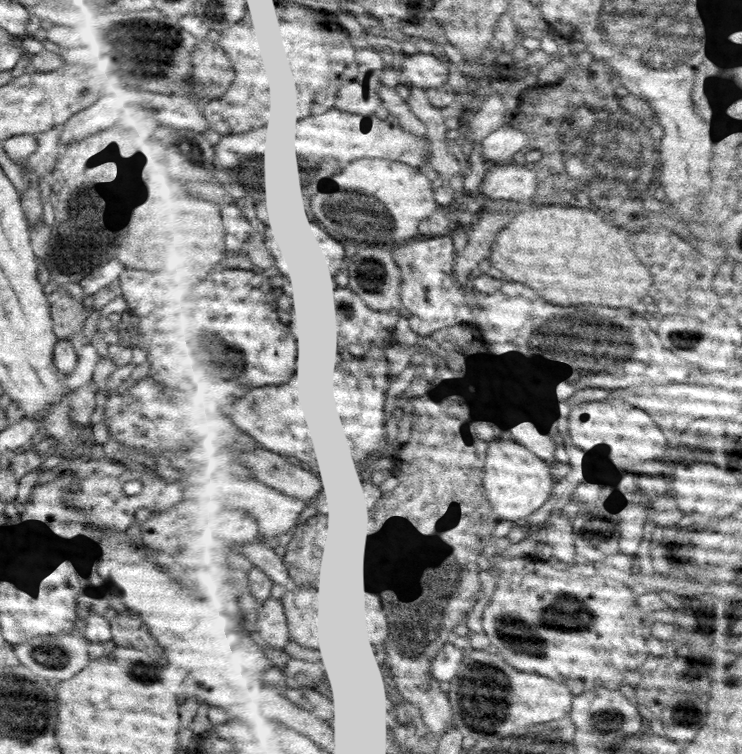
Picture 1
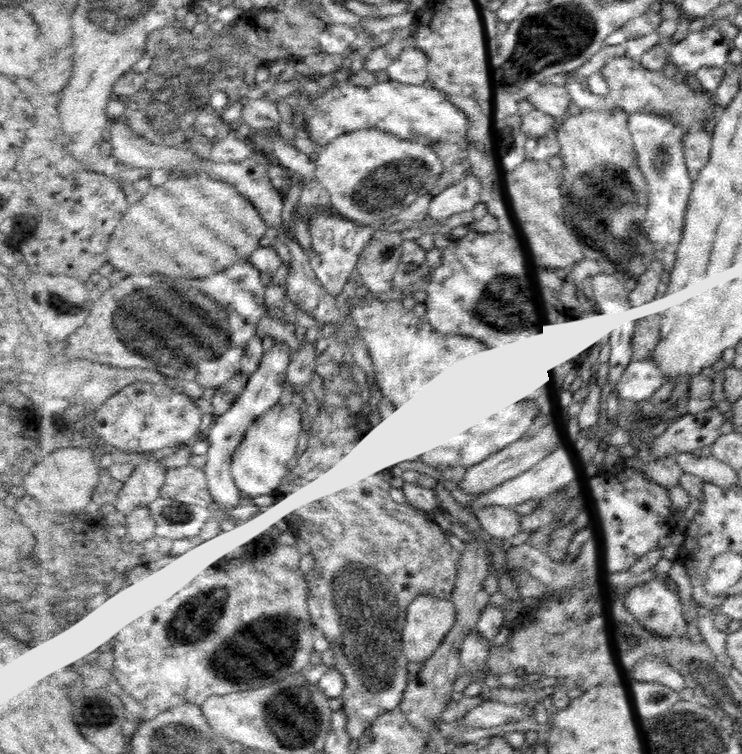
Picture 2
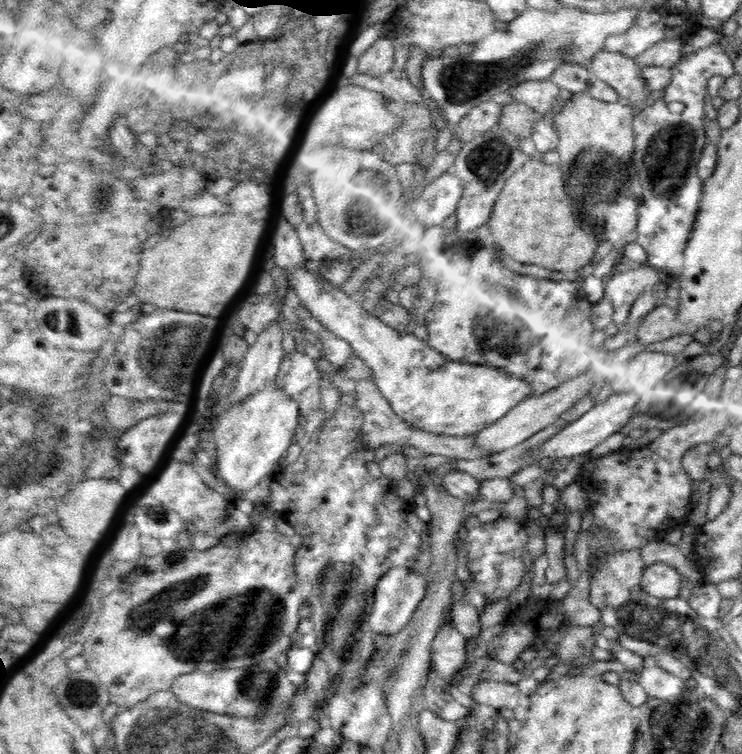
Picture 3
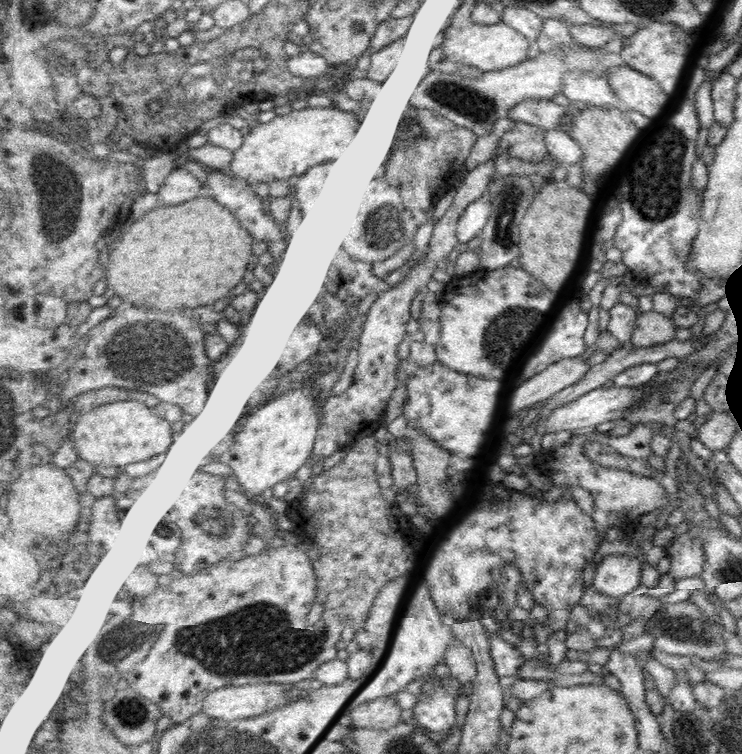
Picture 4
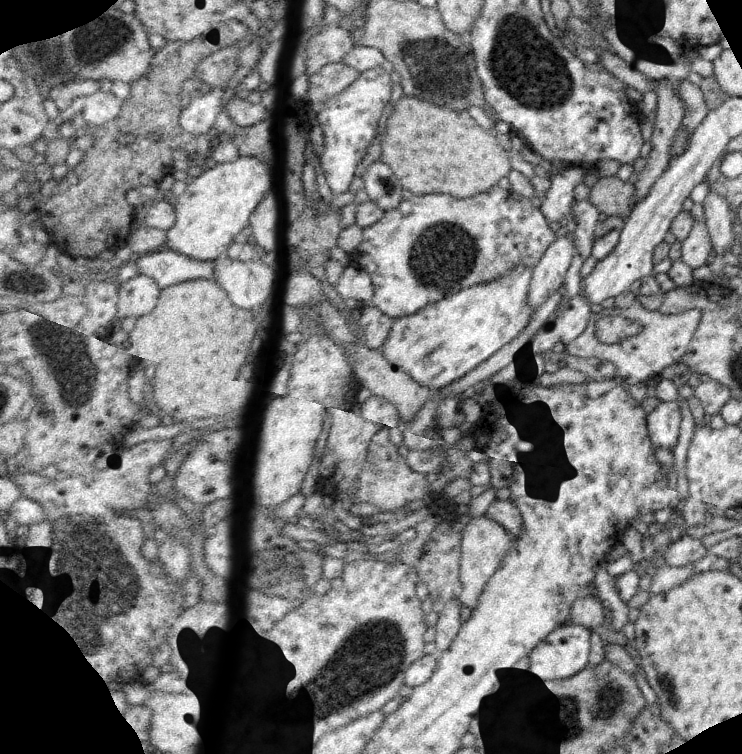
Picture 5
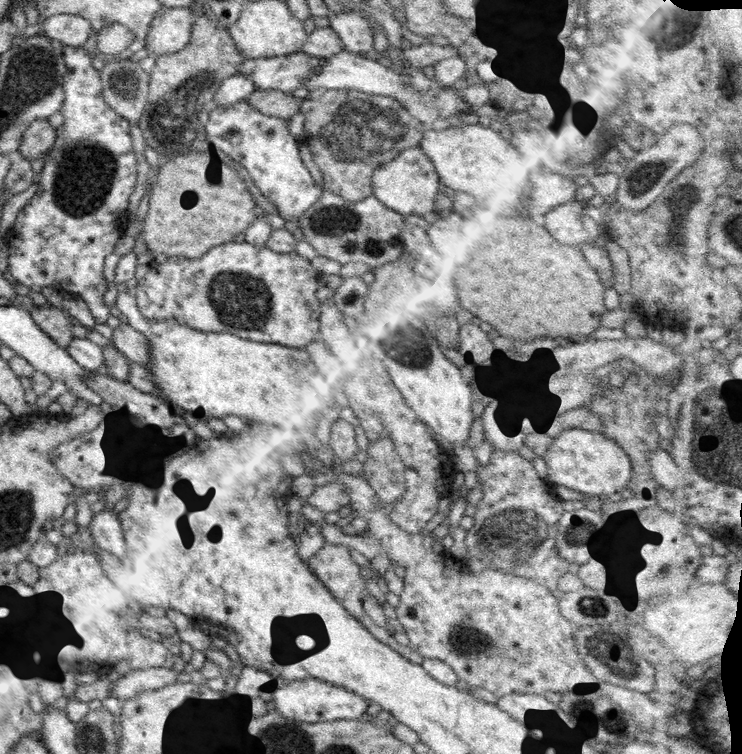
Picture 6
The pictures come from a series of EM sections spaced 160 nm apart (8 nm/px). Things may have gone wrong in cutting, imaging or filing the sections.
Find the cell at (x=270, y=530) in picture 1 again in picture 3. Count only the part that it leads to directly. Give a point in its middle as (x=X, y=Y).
(x=604, y=420)

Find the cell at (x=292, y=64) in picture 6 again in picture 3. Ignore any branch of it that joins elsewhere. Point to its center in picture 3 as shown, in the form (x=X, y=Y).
(x=544, y=96)

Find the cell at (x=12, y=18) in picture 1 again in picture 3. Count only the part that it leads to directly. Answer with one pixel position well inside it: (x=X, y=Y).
(x=720, y=3)

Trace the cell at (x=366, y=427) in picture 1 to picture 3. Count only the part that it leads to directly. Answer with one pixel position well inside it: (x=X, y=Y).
(x=446, y=397)

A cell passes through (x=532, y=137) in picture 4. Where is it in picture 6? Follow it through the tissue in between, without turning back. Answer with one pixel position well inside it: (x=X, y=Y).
(x=282, y=105)

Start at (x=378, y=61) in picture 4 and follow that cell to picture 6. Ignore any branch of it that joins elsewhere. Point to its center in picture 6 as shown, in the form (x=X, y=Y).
(x=356, y=35)

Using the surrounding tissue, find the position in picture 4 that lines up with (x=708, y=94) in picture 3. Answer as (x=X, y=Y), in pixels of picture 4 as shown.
(x=699, y=101)

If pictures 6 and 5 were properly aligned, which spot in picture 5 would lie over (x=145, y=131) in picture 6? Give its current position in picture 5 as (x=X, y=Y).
(x=454, y=60)

